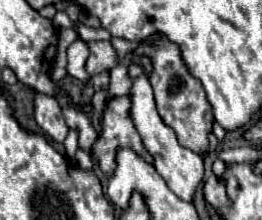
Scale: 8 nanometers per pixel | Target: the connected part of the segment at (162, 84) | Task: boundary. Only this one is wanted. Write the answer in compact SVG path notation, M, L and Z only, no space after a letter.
M150 37L154 41L154 45L146 45L142 43L136 53L144 53L150 55L154 61L154 71L150 75L150 83L154 87L154 99L158 105L158 113L162 115L162 119L166 121L166 125L170 125L182 147L192 149L194 153L204 153L208 149L208 133L212 129L212 107L206 99L206 91L202 87L202 83L192 77L186 69L186 65L180 59L178 47L162 37Z

